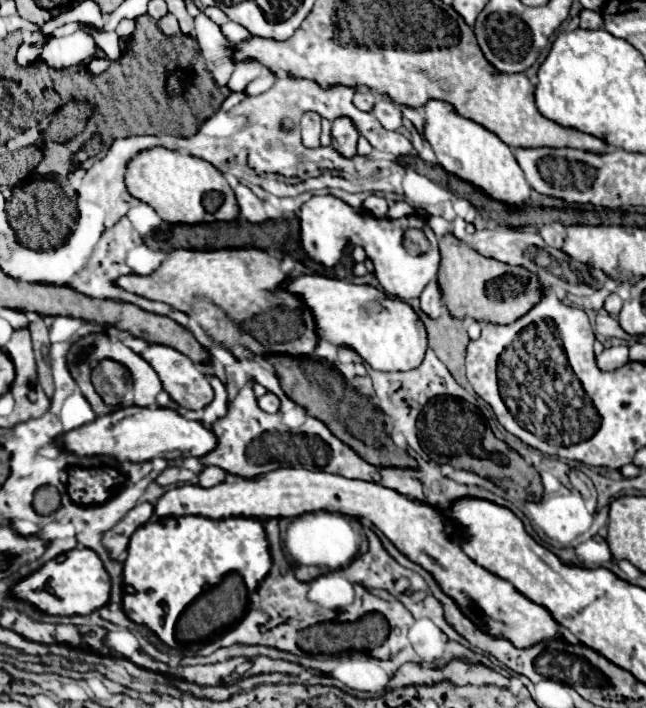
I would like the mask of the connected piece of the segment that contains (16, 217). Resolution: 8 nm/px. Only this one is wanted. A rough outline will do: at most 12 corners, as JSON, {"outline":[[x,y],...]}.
{"outline":[[51,178],[13,188],[7,218],[21,244],[67,242],[77,204]]}

